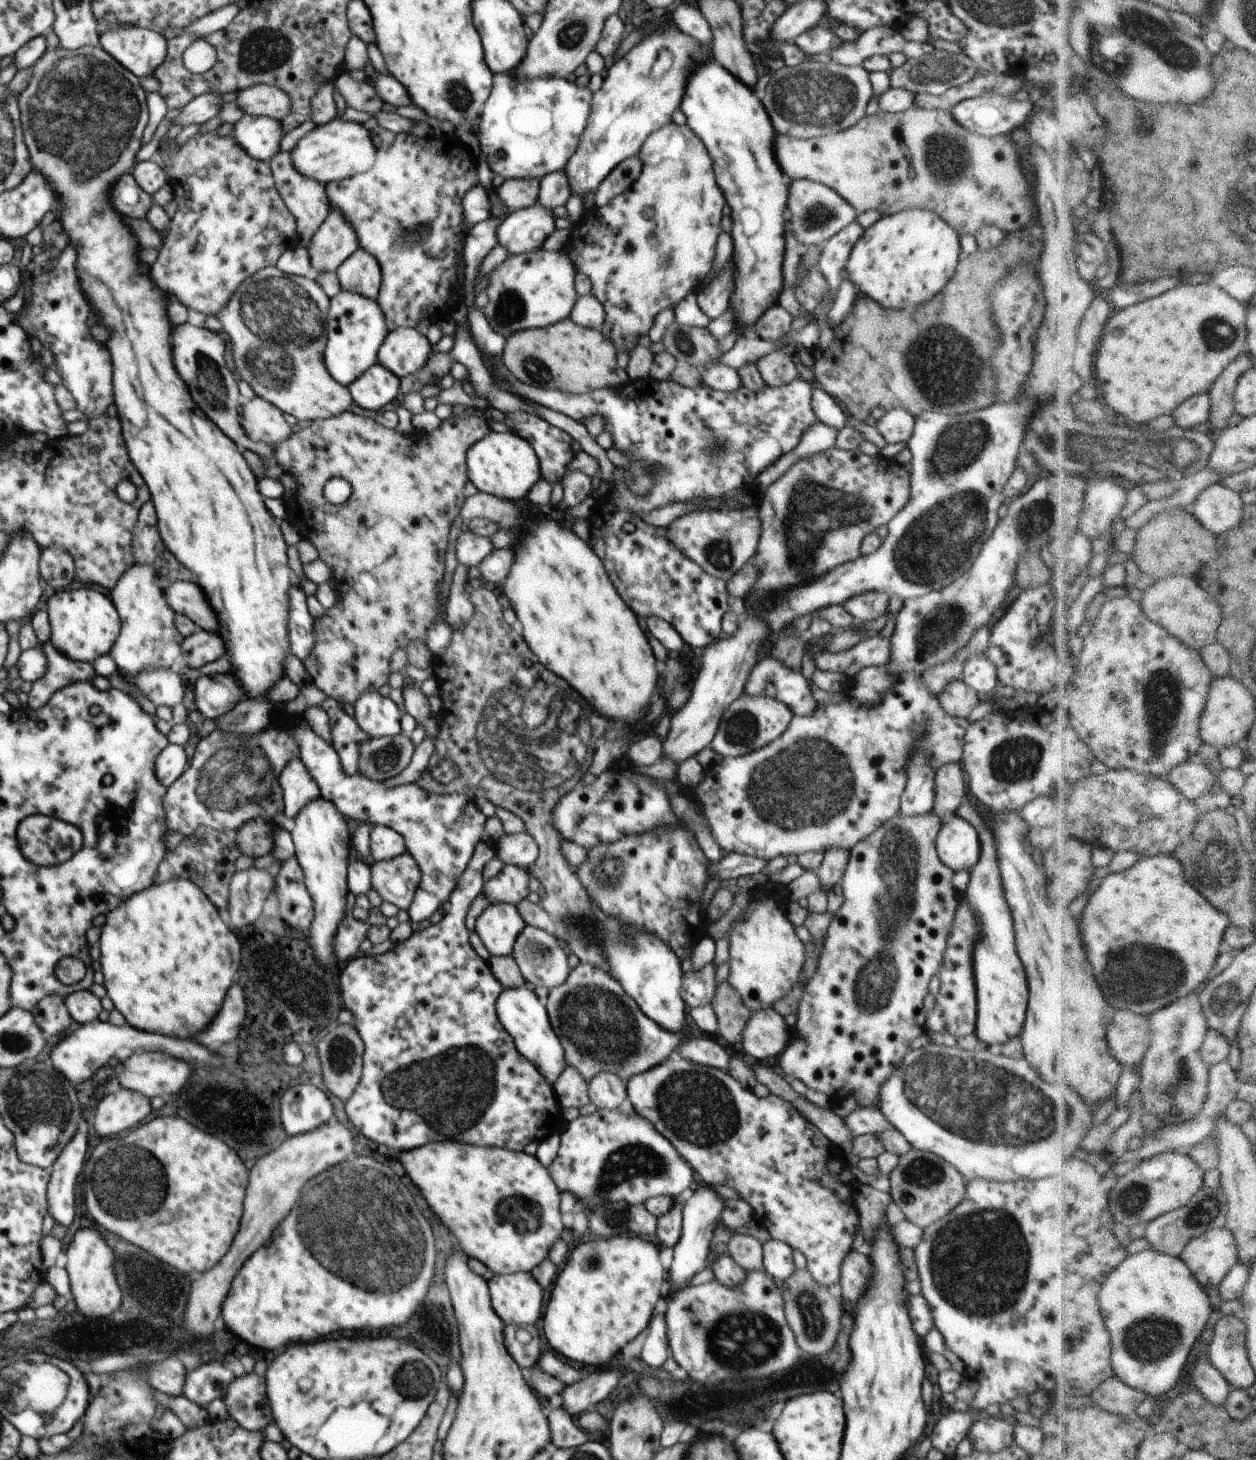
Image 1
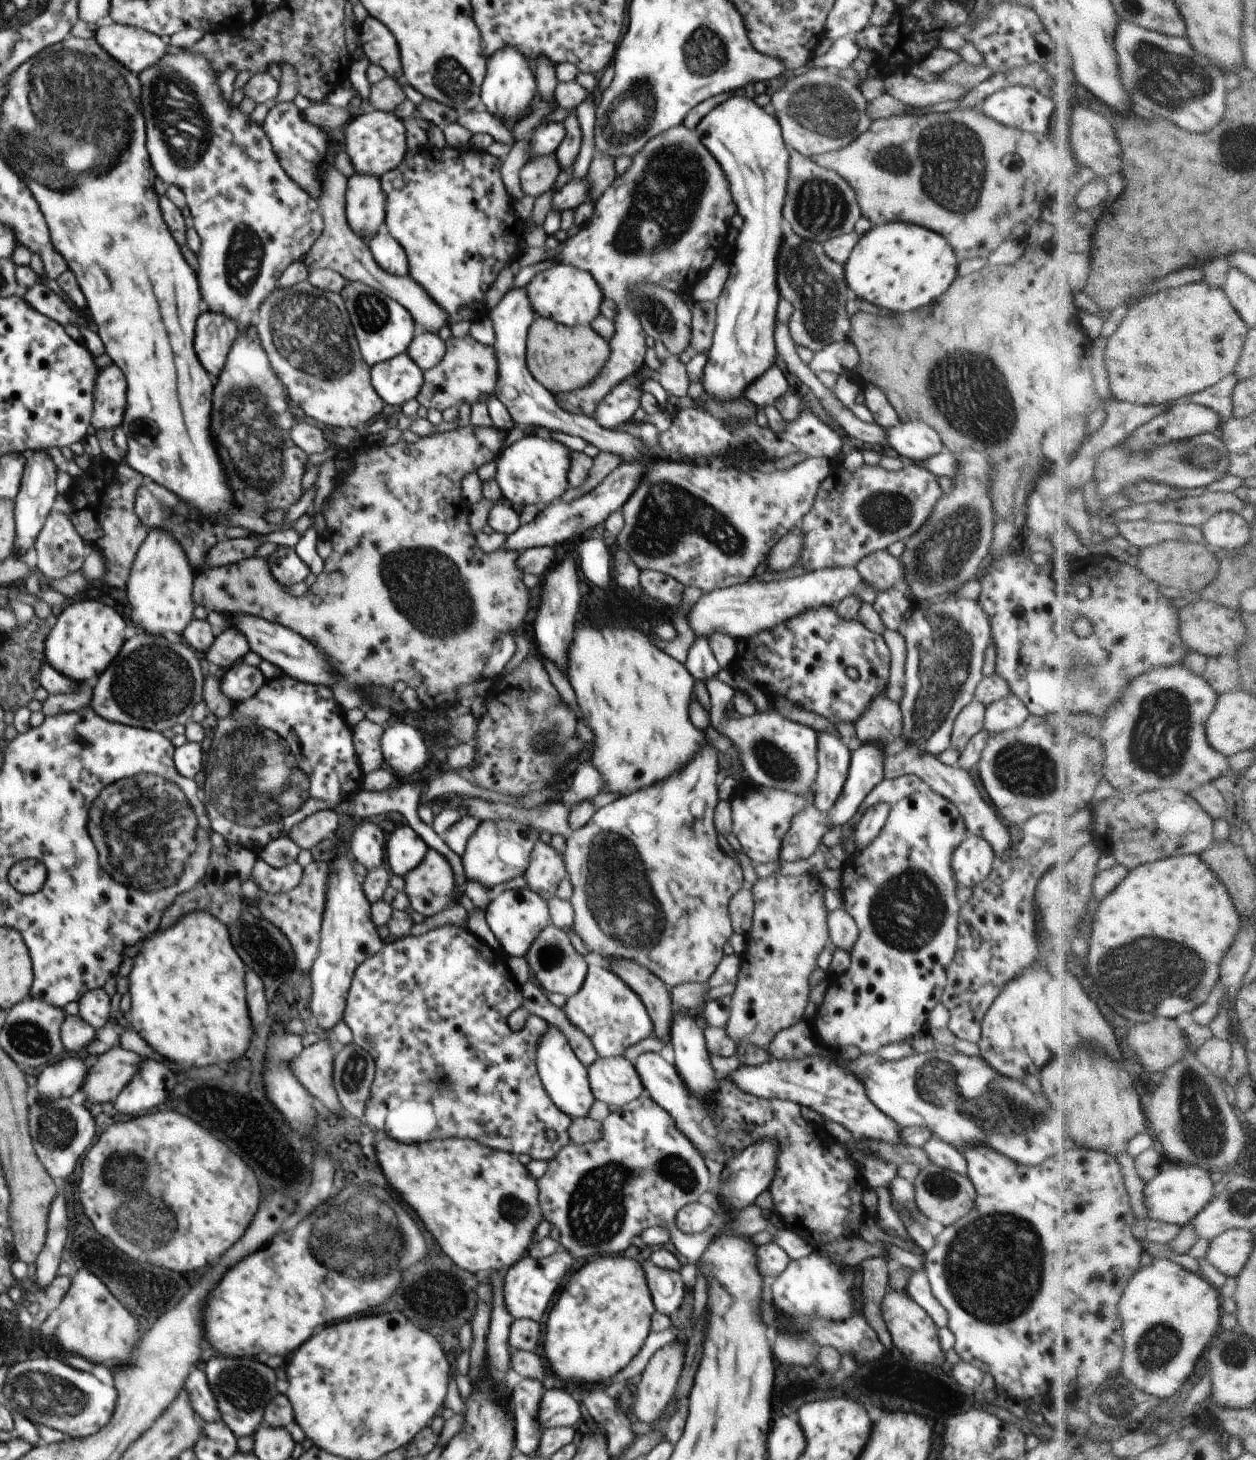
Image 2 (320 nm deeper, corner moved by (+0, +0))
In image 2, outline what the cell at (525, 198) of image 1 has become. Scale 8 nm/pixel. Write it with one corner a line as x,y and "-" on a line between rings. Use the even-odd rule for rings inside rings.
555,153
532,157
520,172
524,194
539,197
548,192
554,186
560,171
559,160

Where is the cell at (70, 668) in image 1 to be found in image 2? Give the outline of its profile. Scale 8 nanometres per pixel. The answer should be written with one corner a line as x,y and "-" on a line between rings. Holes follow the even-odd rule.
93,682
79,683
79,690
72,694
48,695
42,702
42,712
46,717
60,713
76,712
89,706
93,695

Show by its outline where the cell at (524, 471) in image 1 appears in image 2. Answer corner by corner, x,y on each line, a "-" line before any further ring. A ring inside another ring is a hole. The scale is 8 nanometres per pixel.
526,435
525,437
522,437
521,439
514,442
511,446
505,448
504,451
502,450
500,456
498,457
499,458
496,458
495,460
497,463
497,473
495,475
495,479
497,480
497,483
501,488
502,499
508,502
509,504
536,505
540,508
543,508
545,506
548,506
550,503
554,503
555,500
562,499
563,496
570,497
566,494
566,489
569,487
569,480
567,478
569,468
571,467
571,450
568,447
566,447
566,445
560,443
558,440
554,440
544,435

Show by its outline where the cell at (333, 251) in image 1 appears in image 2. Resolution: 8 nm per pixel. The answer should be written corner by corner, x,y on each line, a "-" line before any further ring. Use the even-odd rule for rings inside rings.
354,173
347,180
345,215
350,228
366,242
385,224
386,193
380,177

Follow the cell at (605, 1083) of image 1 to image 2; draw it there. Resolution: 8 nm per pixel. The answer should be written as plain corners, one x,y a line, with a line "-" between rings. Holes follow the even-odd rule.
624,1055
598,1057
587,1071
593,1095
608,1106
622,1107
646,1094
636,1067

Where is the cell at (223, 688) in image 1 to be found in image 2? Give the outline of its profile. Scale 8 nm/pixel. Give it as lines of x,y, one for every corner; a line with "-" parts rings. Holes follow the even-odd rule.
242,660
221,673
221,691
237,704
252,698
266,682
259,667

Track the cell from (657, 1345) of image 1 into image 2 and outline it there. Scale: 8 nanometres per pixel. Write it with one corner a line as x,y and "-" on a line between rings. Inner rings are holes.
650,1259
641,1264
655,1309
662,1314
673,1314
683,1303
686,1295
679,1271
663,1269

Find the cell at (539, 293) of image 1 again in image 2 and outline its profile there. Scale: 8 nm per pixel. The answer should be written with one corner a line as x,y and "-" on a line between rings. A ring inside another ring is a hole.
558,263
553,268
544,270
526,285
526,290
536,316
548,317
569,327
588,326
601,314
604,296
600,285
588,271
572,265

